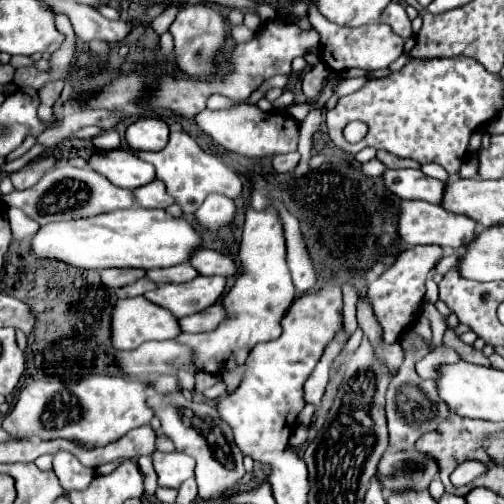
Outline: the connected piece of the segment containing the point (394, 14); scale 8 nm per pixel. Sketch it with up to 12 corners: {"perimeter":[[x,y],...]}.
{"perimeter":[[390,3],[380,23],[390,25],[396,35],[412,35],[410,19],[400,3]]}

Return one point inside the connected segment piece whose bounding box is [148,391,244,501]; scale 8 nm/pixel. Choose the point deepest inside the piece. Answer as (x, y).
(196, 428)

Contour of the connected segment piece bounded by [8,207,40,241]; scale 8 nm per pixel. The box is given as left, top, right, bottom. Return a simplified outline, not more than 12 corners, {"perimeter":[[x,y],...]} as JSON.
{"perimeter":[[8,209],[14,241],[32,237],[40,229],[20,209]]}

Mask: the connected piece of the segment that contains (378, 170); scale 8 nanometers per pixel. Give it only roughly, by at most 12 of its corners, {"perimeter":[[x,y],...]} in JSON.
{"perimeter":[[375,157],[361,166],[368,177],[384,173],[385,165]]}

